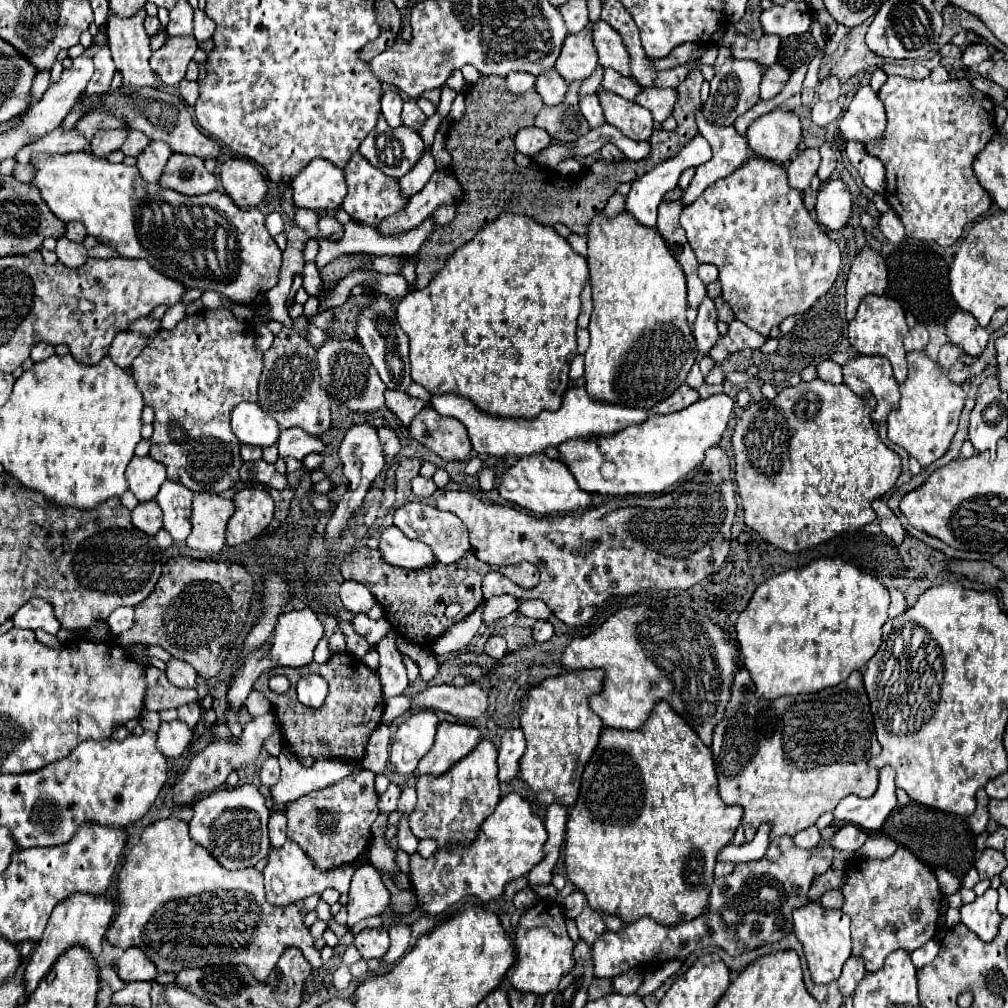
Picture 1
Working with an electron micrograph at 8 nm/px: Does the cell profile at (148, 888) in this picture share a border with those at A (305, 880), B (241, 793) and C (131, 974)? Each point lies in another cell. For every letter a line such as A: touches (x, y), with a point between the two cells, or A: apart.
A: touches (267, 898)
B: touches (213, 855)
C: touches (144, 954)

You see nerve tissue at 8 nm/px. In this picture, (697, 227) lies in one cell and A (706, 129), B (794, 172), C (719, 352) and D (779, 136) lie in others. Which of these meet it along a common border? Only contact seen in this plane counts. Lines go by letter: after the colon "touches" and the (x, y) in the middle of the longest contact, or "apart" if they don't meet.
A: touches (715, 181)
B: touches (789, 184)
C: touches (751, 327)
D: touches (767, 158)

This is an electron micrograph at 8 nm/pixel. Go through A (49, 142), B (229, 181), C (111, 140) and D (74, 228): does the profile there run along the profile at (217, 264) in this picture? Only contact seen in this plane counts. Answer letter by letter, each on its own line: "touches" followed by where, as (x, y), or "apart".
A: touches (54, 153)
B: touches (238, 205)
C: touches (97, 155)
D: touches (82, 222)

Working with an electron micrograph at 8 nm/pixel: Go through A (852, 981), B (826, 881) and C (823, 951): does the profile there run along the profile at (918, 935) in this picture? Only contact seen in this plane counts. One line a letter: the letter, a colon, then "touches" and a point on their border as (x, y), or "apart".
A: touches (861, 959)
B: touches (845, 879)
C: touches (850, 928)

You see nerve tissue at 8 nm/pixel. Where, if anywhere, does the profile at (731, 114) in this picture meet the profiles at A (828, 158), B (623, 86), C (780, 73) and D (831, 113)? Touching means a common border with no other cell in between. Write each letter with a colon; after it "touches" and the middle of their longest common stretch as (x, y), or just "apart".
A: apart
B: apart
C: touches (760, 83)
D: apart

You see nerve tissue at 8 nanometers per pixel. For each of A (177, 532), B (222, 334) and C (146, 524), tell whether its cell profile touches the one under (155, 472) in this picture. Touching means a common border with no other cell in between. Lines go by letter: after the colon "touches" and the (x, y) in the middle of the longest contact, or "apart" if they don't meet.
A: touches (159, 488)
B: touches (161, 463)
C: touches (147, 500)

